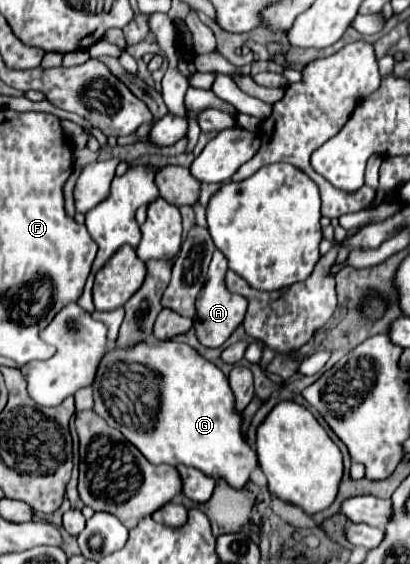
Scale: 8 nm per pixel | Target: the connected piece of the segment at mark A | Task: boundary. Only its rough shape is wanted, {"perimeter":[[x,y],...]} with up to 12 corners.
{"perimeter":[[216,249],[194,315],[204,347],[222,347],[244,321],[242,295],[224,281]]}

